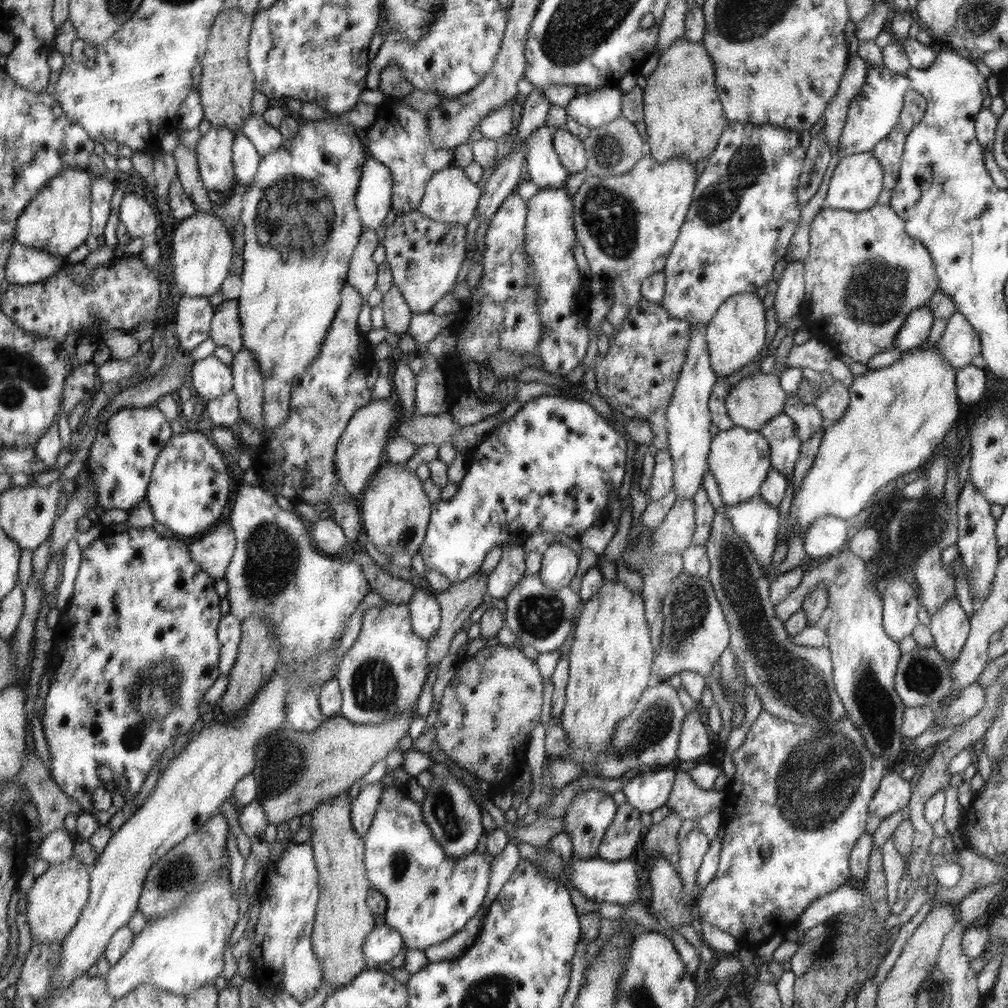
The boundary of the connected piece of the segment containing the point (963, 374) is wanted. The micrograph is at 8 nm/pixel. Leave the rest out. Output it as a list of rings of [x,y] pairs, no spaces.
[[[968,364],[956,371],[956,394],[964,405],[978,402],[990,391],[990,383],[986,376],[986,367]]]

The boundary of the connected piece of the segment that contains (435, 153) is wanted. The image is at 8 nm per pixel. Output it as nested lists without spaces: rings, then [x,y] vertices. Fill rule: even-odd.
[[[392,99],[387,101],[391,108],[388,118],[377,119],[372,128],[367,130],[366,144],[369,144],[369,153],[372,158],[381,161],[390,169],[393,175],[393,209],[397,215],[413,211],[421,204],[425,196],[425,188],[429,180],[438,171],[455,163],[454,152],[445,148],[435,148],[429,138],[429,112],[414,109],[414,106],[405,104],[405,100]]]

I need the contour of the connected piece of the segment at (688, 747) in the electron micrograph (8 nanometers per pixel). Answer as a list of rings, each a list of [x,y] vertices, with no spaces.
[[[696,707],[690,711],[682,727],[681,745],[678,751],[678,761],[698,760],[710,750],[708,728],[702,724]]]

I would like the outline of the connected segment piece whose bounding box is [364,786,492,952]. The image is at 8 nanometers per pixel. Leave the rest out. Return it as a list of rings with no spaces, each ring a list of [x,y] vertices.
[[[405,786],[385,787],[364,839],[368,879],[372,888],[379,890],[386,897],[385,923],[402,935],[404,949],[425,952],[428,947],[449,940],[460,932],[468,920],[472,920],[485,904],[488,898],[489,880],[492,878],[490,856],[487,852],[480,854],[477,851],[460,858],[448,856],[424,822],[421,803],[414,801],[408,795]]]

